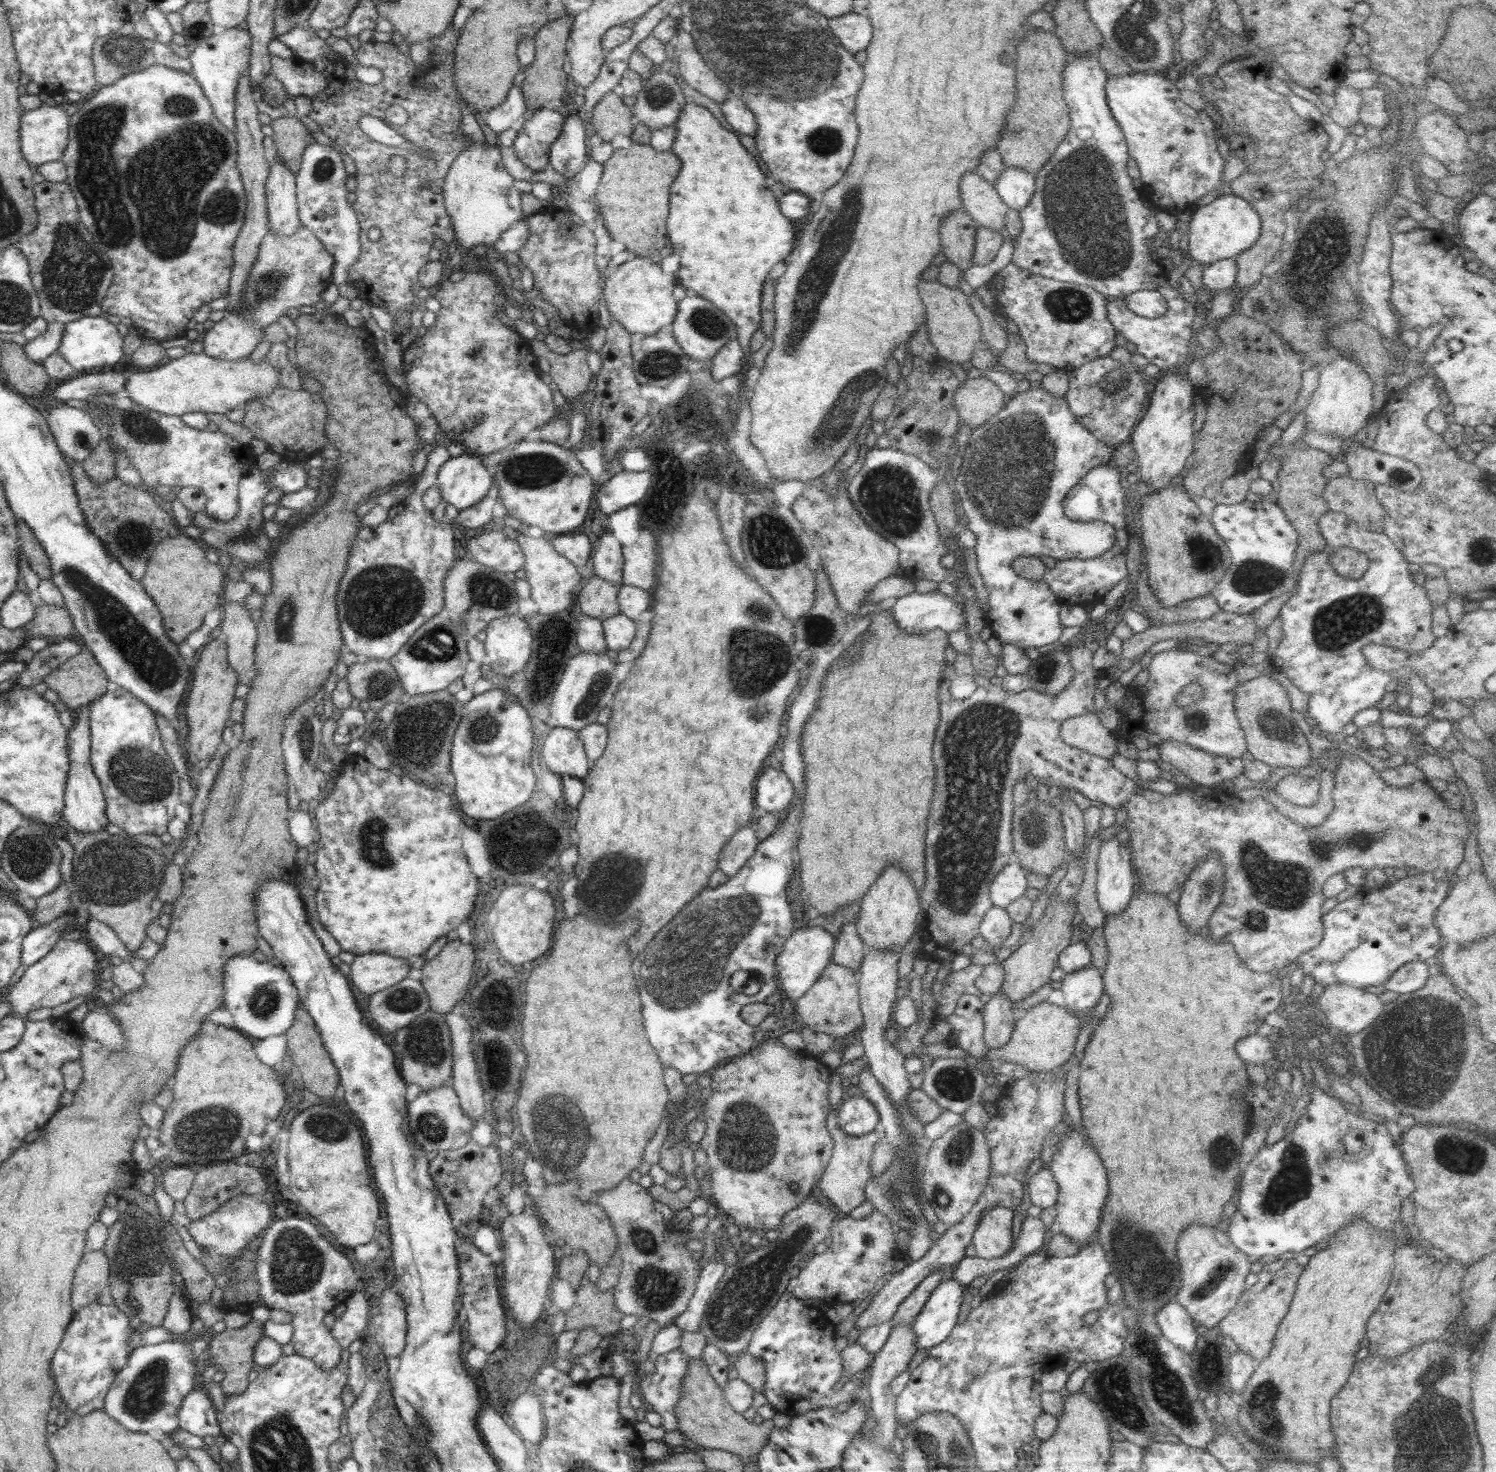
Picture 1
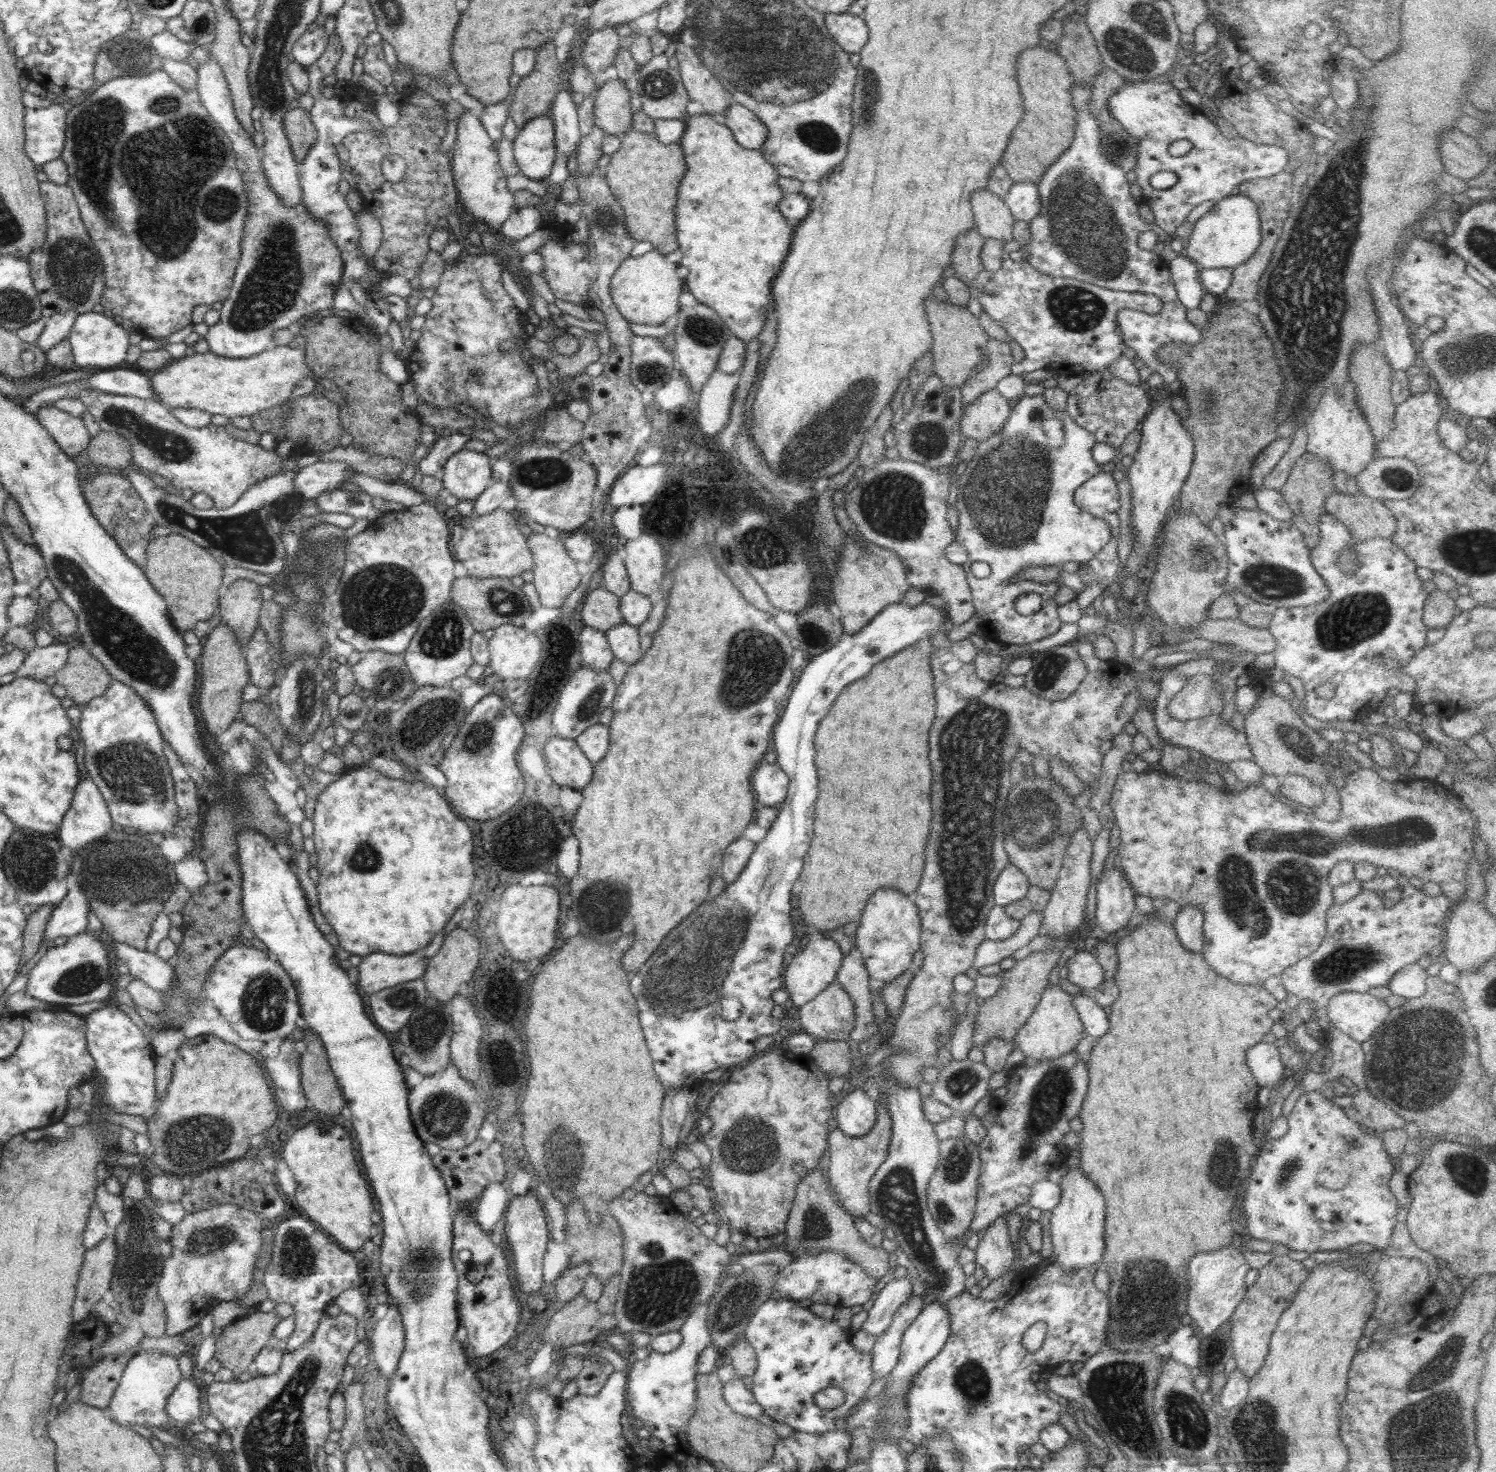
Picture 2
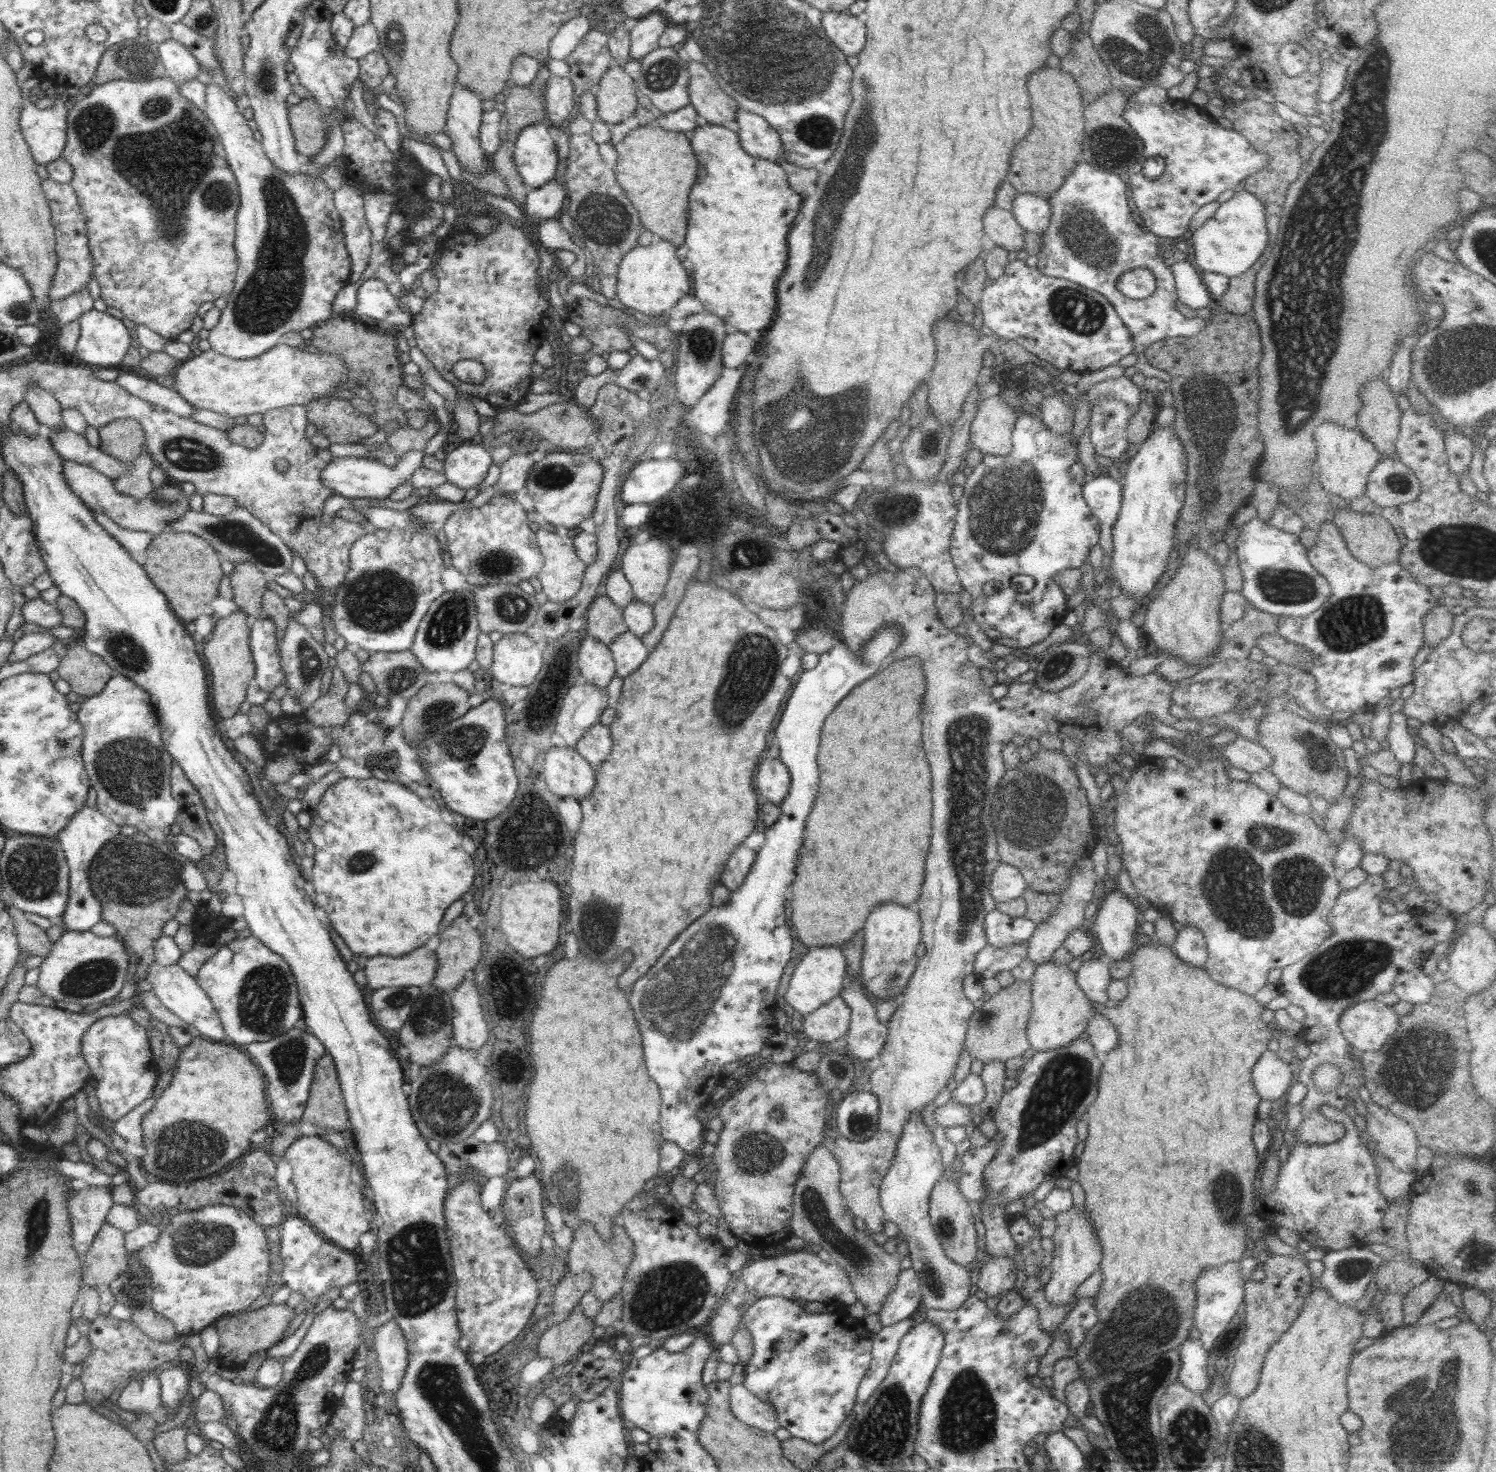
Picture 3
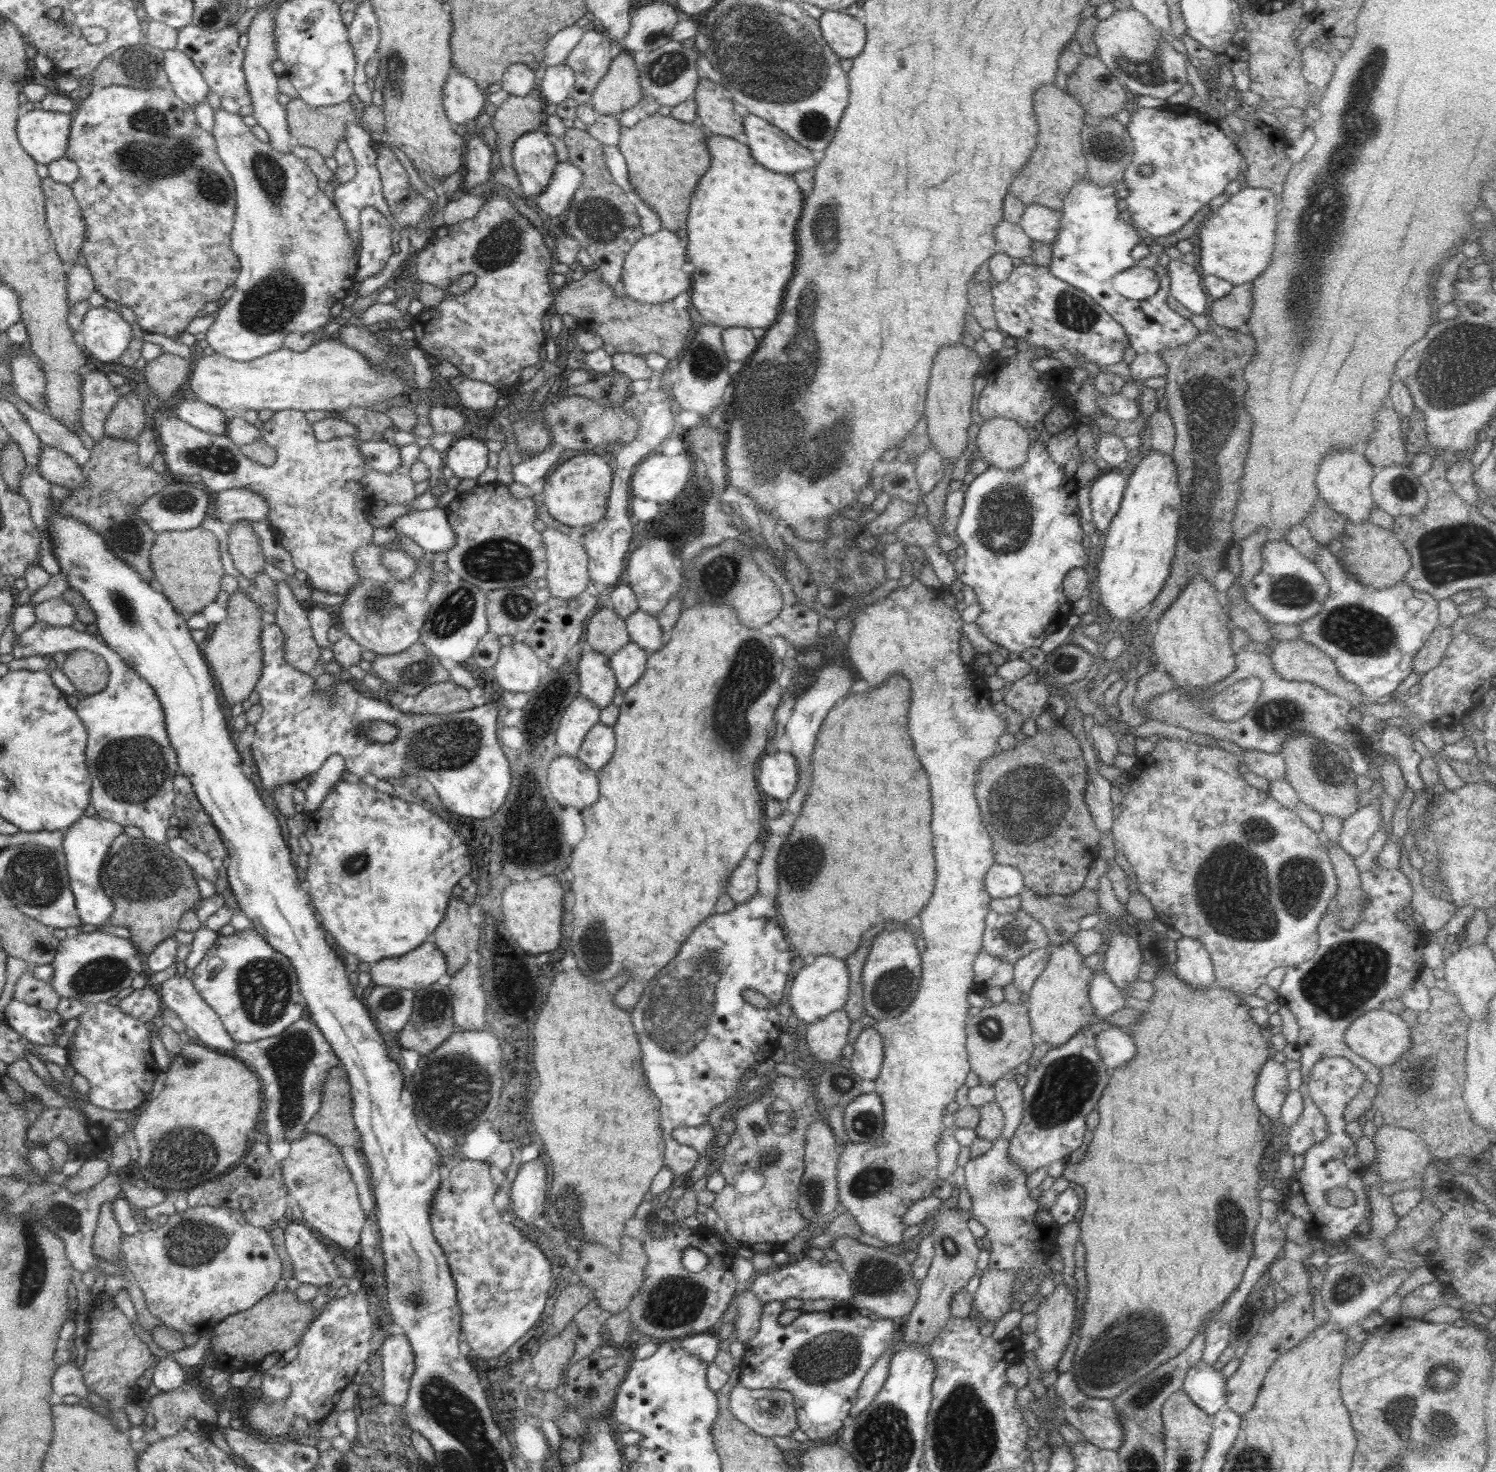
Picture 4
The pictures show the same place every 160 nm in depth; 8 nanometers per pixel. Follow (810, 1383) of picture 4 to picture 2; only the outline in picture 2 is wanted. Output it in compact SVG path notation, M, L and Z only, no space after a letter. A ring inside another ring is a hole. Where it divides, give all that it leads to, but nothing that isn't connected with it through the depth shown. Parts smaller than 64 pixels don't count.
M769 1298L761 1304L748 1321L744 1338L754 1348L757 1357L751 1392L756 1403L763 1408L764 1414L776 1422L788 1424L794 1431L822 1434L834 1429L836 1419L848 1415L849 1410L866 1397L868 1389L873 1384L872 1354L856 1351L852 1345L851 1335L849 1329L841 1329L834 1320L816 1316L807 1304L786 1298ZM828 1387L839 1388L845 1394L845 1402L832 1410L822 1409L814 1401L815 1394Z

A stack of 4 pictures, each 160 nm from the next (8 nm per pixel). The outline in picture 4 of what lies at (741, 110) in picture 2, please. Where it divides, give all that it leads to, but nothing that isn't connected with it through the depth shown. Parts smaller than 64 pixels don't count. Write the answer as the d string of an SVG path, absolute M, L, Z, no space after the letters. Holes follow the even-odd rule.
M748 112L743 116L743 127L747 136L747 147L756 163L772 170L784 174L794 174L812 170L817 166L814 161L813 151L802 144L798 144L791 136L788 136L780 128L770 124L767 120Z

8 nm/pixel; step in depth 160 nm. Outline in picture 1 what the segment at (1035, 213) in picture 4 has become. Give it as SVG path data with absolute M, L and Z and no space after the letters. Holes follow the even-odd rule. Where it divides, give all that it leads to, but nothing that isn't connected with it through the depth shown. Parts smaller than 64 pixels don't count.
M1006 167L993 185L1009 208L1020 212L1034 194L1035 177L1024 169Z

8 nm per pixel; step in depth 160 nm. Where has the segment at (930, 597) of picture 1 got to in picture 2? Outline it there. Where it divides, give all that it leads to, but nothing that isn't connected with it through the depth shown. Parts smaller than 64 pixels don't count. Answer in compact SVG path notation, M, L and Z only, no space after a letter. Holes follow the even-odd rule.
M896 603L884 607L874 618L854 634L844 633L836 645L826 652L808 657L799 682L792 688L788 704L776 725L773 726L774 746L777 752L777 764L788 775L788 792L784 802L778 807L776 820L767 829L766 838L755 844L755 850L746 868L733 883L727 883L722 894L712 900L704 901L700 908L688 918L684 918L670 934L662 940L656 952L644 962L644 966L632 974L630 990L638 1004L640 1026L650 1048L654 1070L664 1090L688 1087L702 1089L708 1085L702 1076L712 1070L724 1067L737 1067L747 1063L756 1054L754 1042L759 1036L768 1036L780 1030L780 1021L774 1015L777 1009L772 1001L772 993L783 989L783 970L792 949L794 931L790 913L792 910L792 882L798 878L804 856L810 848L814 836L814 802L818 798L818 774L814 766L814 734L818 722L828 714L832 702L840 690L866 676L874 664L887 659L895 652L908 646L914 646L920 640L926 640L930 634L938 631L945 624L942 609L928 603L907 606ZM722 998L736 998L742 1006L740 1016L735 1021L722 1019L720 1016Z

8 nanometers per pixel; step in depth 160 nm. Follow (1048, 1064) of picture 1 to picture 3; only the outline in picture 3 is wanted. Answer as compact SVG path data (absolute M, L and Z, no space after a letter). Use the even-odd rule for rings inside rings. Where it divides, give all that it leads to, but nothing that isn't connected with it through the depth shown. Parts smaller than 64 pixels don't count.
M1048 961L1036 967L1032 980L1032 1010L1027 1020L1027 1037L1036 1052L1064 1048L1087 1030L1089 1018L1096 1014L1091 1000L1082 992L1076 981L1076 972L1067 964L1056 965Z

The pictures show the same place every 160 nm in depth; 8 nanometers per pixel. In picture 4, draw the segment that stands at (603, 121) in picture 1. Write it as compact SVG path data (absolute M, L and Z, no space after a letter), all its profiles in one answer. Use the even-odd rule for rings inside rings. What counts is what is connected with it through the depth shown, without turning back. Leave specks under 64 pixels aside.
M622 50L596 85L590 104L599 114L617 115L634 107L643 97L643 91L634 55Z

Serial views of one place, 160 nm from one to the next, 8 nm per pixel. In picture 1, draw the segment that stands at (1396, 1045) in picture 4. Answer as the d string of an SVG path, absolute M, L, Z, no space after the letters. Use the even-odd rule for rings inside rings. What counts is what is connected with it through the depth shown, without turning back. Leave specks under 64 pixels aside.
M1332 984L1324 988L1317 1002L1326 1022L1336 1031L1348 1034L1368 1028L1384 1008L1377 995L1346 984Z

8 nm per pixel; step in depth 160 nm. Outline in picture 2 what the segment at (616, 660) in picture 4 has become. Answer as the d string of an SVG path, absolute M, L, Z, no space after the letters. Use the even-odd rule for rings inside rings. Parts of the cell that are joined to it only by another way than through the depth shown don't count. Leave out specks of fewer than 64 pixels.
M622 622L606 631L605 635L616 658L629 665L639 659L641 643L637 626Z

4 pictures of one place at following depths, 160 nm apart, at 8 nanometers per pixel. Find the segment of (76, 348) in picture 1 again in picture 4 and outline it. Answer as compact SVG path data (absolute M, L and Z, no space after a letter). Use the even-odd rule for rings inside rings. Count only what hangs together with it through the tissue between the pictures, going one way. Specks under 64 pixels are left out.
M91 307L82 319L80 345L100 362L118 361L133 338L130 326L119 311Z

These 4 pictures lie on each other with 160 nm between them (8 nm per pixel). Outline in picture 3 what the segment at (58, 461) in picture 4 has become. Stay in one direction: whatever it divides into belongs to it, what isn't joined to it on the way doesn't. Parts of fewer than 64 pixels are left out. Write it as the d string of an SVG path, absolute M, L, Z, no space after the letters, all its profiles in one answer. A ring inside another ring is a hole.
M63 459L62 470L72 492L75 492L90 511L106 515L128 530L152 532L152 534L159 535L164 527L192 510L189 506L190 497L184 495L177 483L167 482L154 488L146 497L134 499L132 496L120 494L114 488L113 479L85 464Z

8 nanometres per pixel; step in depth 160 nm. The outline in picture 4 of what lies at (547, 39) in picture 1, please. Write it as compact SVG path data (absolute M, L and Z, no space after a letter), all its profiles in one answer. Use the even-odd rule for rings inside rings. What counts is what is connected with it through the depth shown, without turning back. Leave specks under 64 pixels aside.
M537 88L532 89L526 96L514 96L510 95L500 107L497 108L496 113L493 116L491 125L497 134L497 145L500 154L500 164L497 167L497 171L494 174L490 174L488 182L475 186L472 192L475 195L488 194L488 192L494 192L494 185L492 182L498 184L504 184L508 186L514 194L523 198L523 190L518 180L518 176L513 163L513 144L514 141L523 134L530 131L540 131L544 127L544 110L542 109L542 94Z

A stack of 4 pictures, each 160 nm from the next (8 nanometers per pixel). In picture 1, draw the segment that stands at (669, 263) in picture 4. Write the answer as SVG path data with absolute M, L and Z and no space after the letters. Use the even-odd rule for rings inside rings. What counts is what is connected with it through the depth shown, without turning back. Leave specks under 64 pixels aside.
M632 256L621 264L616 272L608 274L603 283L602 301L611 316L634 337L653 335L663 326L671 324L676 316L677 302L672 290L677 284L678 278L665 273L660 263L652 262L643 256Z

